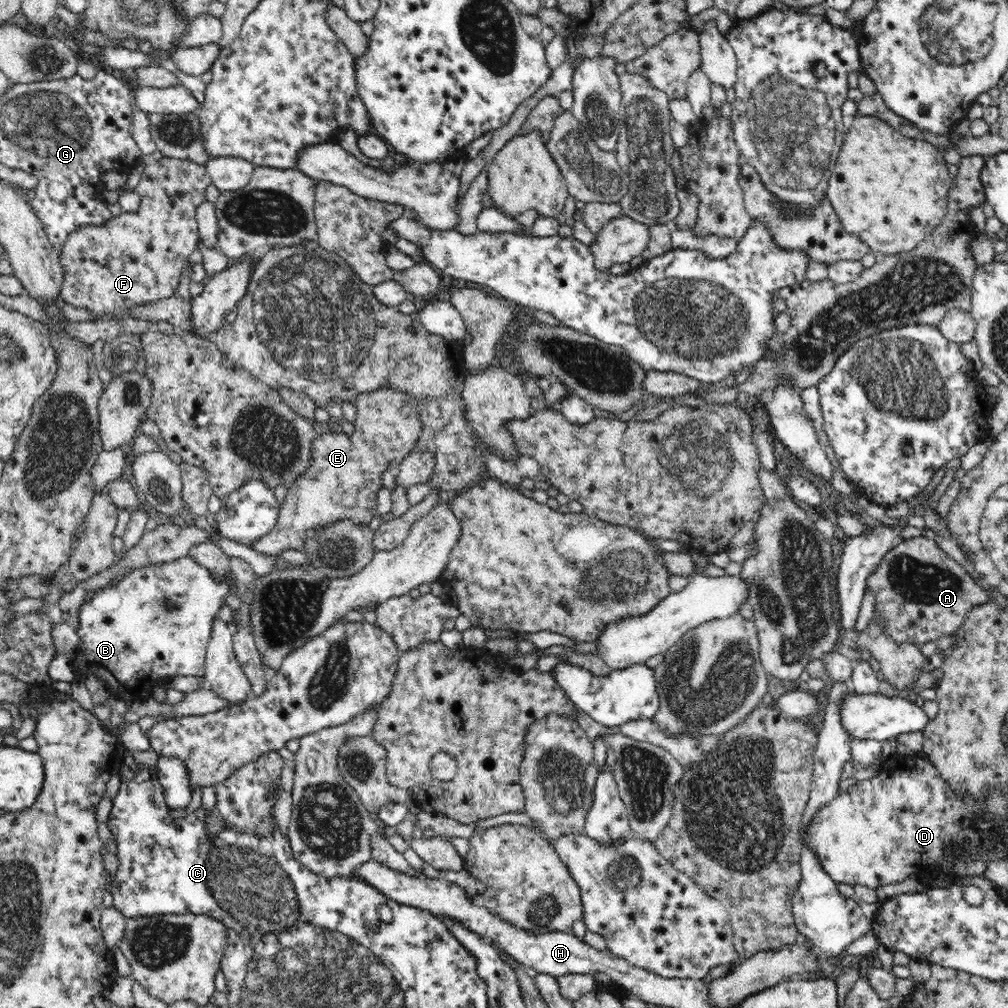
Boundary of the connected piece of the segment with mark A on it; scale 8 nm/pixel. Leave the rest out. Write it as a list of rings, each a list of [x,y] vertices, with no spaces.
[[[923,535],[895,543],[868,578],[867,588],[876,596],[875,614],[885,622],[889,637],[920,645],[944,634],[954,636],[972,608],[992,602],[991,591],[978,585],[934,540]]]

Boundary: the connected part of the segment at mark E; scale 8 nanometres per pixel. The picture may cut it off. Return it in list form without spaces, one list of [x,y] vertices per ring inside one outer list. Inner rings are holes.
[[[396,390],[360,394],[354,406],[357,412],[353,436],[348,437],[334,426],[332,432],[314,439],[308,472],[287,489],[276,526],[267,535],[246,544],[252,550],[266,556],[279,556],[288,548],[302,551],[306,532],[314,528],[346,519],[369,524],[377,514],[380,476],[384,471],[395,472],[407,454],[414,451],[414,442],[420,436],[420,419],[413,398]]]

